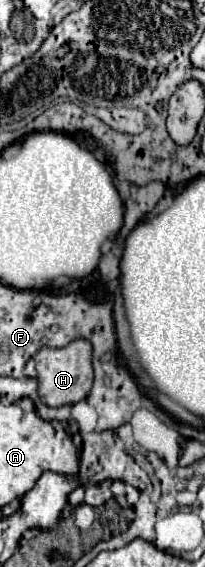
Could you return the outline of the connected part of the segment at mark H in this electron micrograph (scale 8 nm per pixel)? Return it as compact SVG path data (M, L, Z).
M75 339L61 349L41 347L33 357L37 361L37 381L39 381L41 401L49 407L63 407L83 401L93 387L91 355L93 355L93 347L87 339Z

